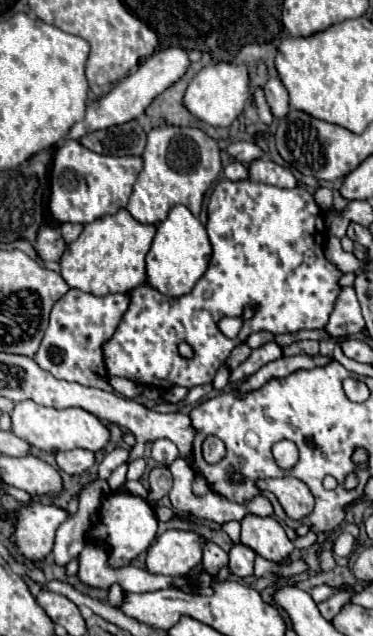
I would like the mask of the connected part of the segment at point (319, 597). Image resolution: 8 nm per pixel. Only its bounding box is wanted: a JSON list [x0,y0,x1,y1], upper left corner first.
[310,585,346,603]

